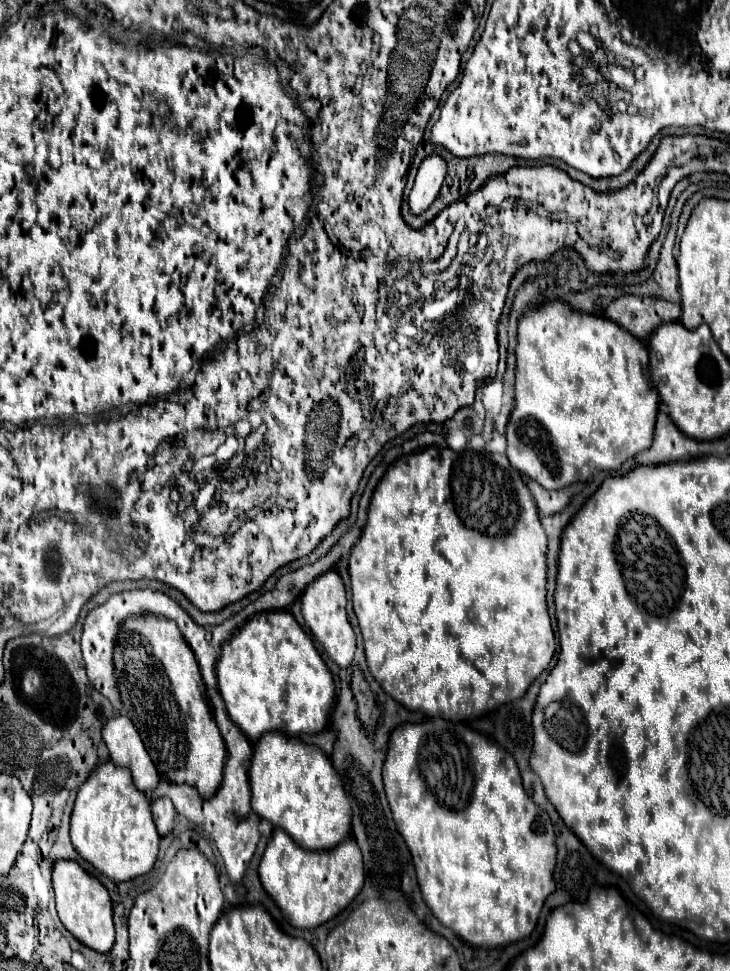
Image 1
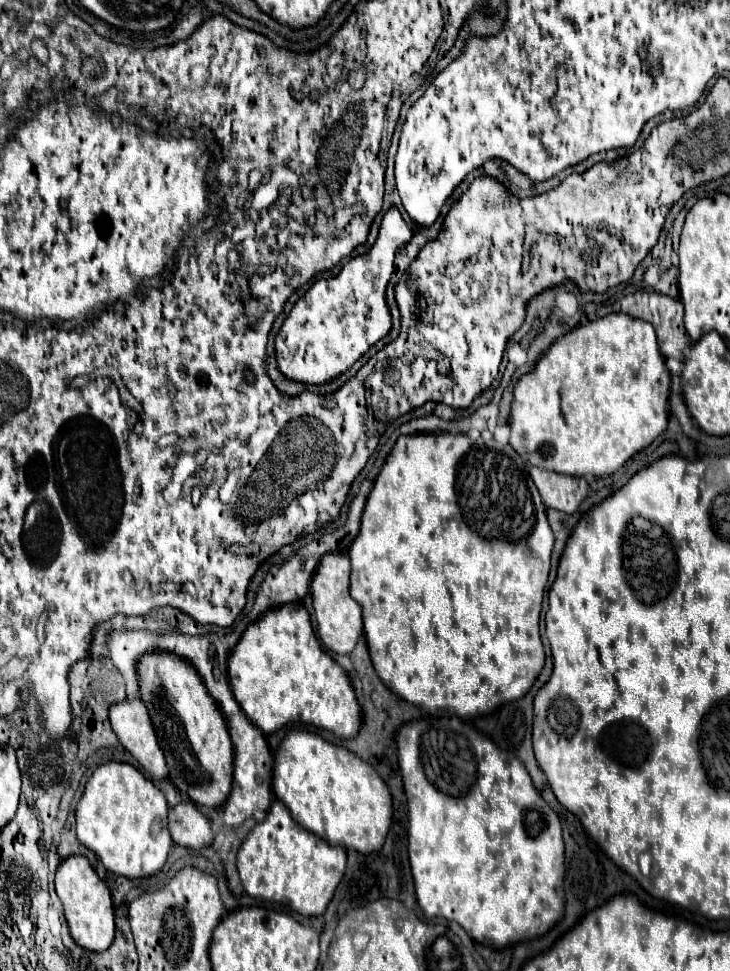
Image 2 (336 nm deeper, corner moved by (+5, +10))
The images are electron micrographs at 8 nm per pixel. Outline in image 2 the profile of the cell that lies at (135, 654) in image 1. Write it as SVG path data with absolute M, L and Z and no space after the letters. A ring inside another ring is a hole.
M153 650L137 660L141 700L153 720L159 746L169 766L169 780L199 806L219 808L233 782L233 744L217 702L207 694L197 670L181 656Z

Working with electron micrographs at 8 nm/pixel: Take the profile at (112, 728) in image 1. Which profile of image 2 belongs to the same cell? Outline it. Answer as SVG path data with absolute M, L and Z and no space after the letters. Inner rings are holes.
M125 700L109 706L111 728L125 750L141 764L151 778L167 778L167 764L159 750L155 730L143 702Z

